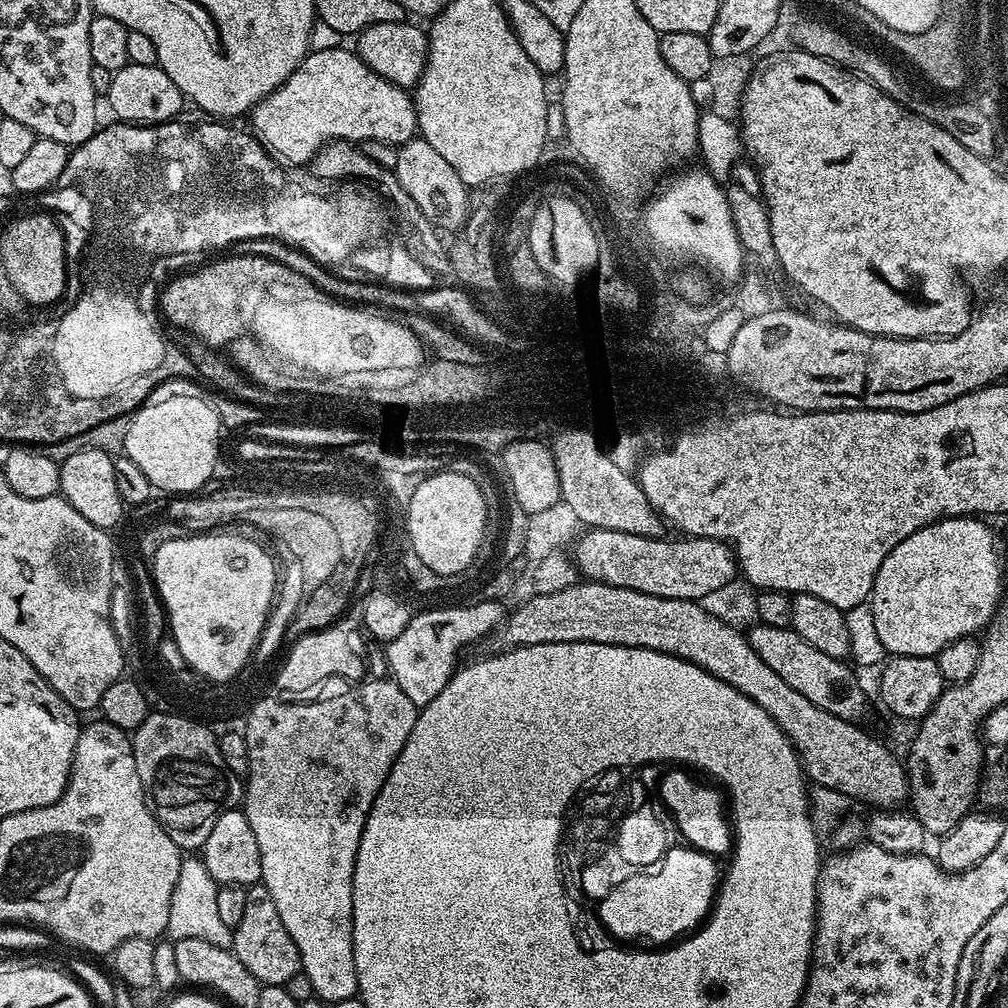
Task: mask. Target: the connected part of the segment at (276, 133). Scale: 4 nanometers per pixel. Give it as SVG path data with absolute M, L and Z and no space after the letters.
M344 48L309 51L278 90L252 107L250 119L251 131L260 145L277 161L293 166L307 165L331 141L376 139L399 146L418 132L413 97L374 74L355 51Z

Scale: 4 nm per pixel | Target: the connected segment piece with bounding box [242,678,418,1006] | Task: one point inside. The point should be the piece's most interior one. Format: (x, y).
(315, 768)

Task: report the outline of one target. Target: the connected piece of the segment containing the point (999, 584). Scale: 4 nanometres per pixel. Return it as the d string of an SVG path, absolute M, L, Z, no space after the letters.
M975 515L949 516L942 520L936 520L924 528L919 528L917 532L910 534L902 542L898 542L898 546L894 546L894 550L890 550L890 554L886 554L886 562L882 562L882 566L874 578L870 597L874 626L878 629L878 638L882 641L885 653L892 656L930 656L936 658L939 657L940 651L947 644L952 644L955 640L975 637L977 635L975 632L981 631L980 633L983 633L991 625L1002 603L1000 595L1004 592L1004 564L1000 561L1000 544L996 541L995 534L983 522L985 523L983 519L977 518Z

